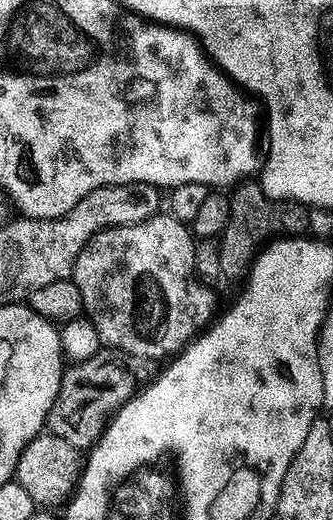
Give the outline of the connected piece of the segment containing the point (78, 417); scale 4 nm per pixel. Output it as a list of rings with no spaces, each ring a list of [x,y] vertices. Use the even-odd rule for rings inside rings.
[[[110,347],[89,359],[68,364],[63,371],[57,399],[47,415],[46,428],[75,450],[90,450],[112,415],[137,392],[135,373],[130,364],[132,362],[126,353]]]

